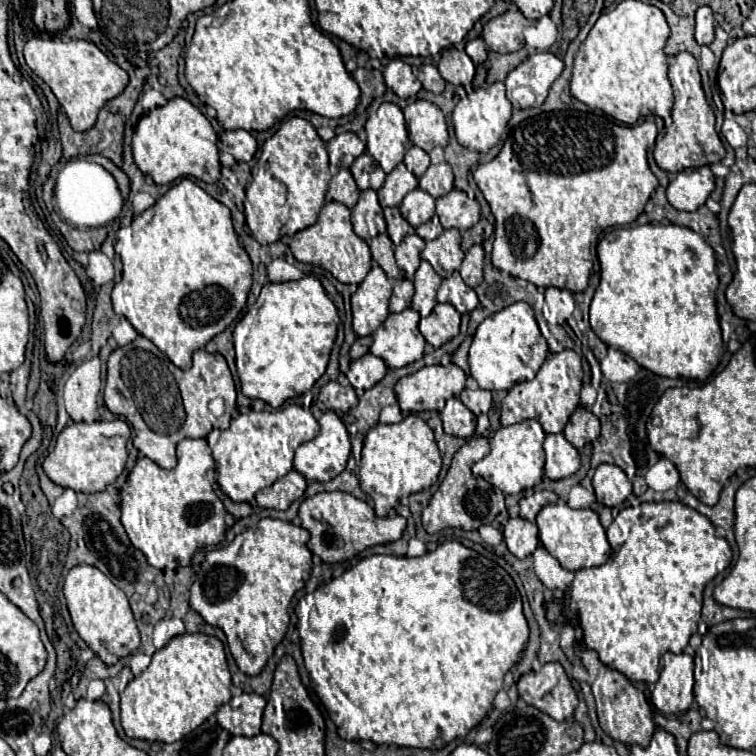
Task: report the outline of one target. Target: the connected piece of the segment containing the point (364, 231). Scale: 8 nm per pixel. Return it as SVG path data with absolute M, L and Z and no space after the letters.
M363 190L359 196L359 202L351 210L351 220L355 234L369 242L377 234L385 232L385 220L383 220L383 208L377 200L375 190Z

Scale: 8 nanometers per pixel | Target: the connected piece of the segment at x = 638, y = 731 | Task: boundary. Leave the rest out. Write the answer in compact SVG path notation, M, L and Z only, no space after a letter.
M575 642L575 646L581 652L583 658L583 666L589 672L589 684L593 688L593 696L597 702L597 716L599 716L599 724L601 728L613 738L619 740L623 744L639 744L639 746L647 746L653 732L655 732L655 722L653 722L653 714L651 714L651 706L647 704L647 698L641 690L637 690L621 672L605 666L599 660L599 654L595 650L585 648L583 642Z

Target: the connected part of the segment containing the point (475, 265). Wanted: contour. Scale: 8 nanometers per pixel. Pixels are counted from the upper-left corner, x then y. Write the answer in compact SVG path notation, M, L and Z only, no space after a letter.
M475 244L473 248L467 250L465 260L463 260L461 268L459 268L465 284L471 286L471 288L479 286L479 282L483 280L483 256L485 256L483 254L483 246Z

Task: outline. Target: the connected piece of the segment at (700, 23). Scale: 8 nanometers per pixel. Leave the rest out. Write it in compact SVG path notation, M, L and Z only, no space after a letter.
M699 6L695 12L695 40L699 44L711 44L715 34L715 20L713 20L713 10L709 6Z

